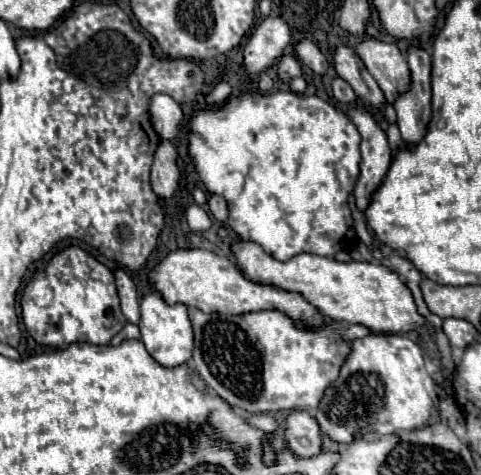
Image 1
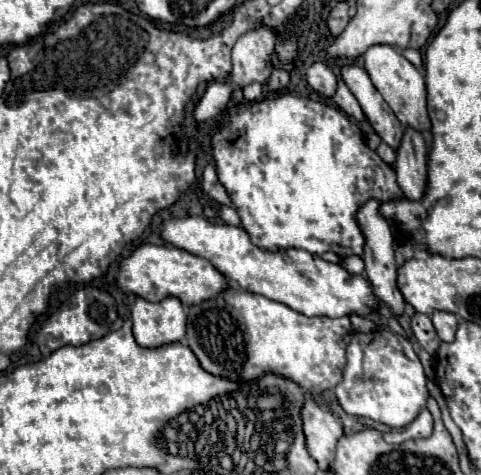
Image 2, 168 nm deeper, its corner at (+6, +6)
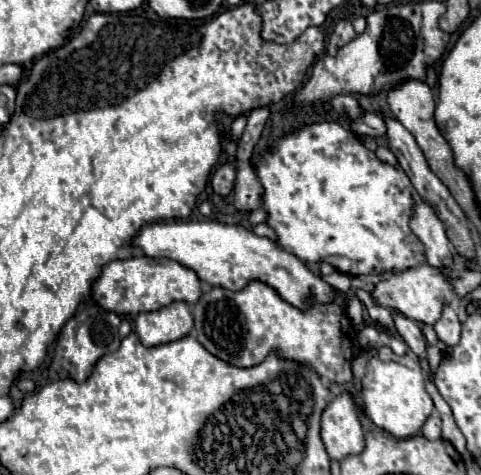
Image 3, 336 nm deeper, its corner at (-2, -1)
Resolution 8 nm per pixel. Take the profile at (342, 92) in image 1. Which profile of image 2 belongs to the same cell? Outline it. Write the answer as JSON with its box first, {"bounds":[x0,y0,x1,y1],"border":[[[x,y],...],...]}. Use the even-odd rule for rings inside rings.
{"bounds":[332,80,366,122],"border":[[[338,80],[338,90],[336,90],[336,94],[332,96],[332,102],[334,102],[342,112],[346,112],[348,116],[352,116],[354,120],[358,120],[358,122],[366,120],[366,116],[364,116],[360,104],[358,104],[358,100],[354,98],[354,94],[348,90],[348,86],[346,86],[342,80]]]}

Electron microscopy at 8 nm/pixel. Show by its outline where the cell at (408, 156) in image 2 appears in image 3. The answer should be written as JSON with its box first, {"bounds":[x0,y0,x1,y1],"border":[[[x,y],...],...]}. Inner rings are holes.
{"bounds":[410,197,454,267],"border":[[[416,197],[414,215],[410,219],[410,227],[414,235],[426,247],[426,261],[434,267],[454,267],[452,253],[448,249],[448,237],[444,235],[444,223],[436,219],[436,211],[424,203],[424,199]]]}

